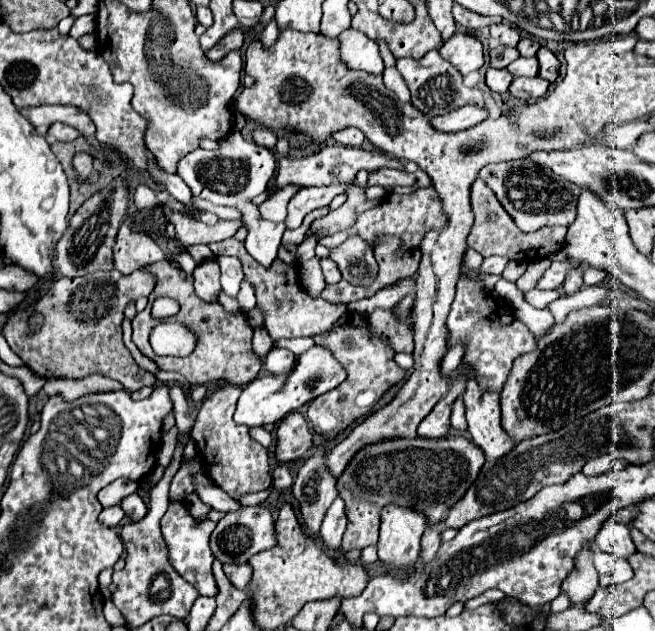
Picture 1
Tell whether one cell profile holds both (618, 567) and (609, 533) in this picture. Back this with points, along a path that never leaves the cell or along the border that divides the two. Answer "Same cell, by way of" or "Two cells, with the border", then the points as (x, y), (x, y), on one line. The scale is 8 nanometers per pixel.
Two cells, with the border (594, 548), (603, 550), (604, 552), (609, 552), (611, 555), (617, 556), (618, 558), (628, 559)

